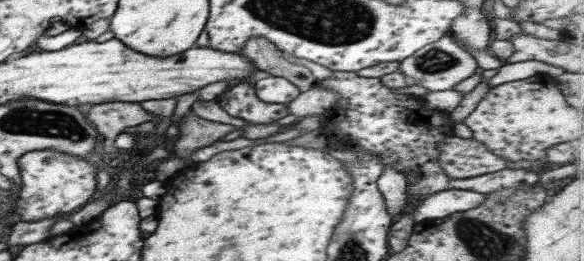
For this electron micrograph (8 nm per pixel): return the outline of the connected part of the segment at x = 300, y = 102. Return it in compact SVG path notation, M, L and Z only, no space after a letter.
M314 86L308 91L299 92L291 102L285 104L287 113L299 118L302 116L320 115L332 109L337 102L337 93Z

